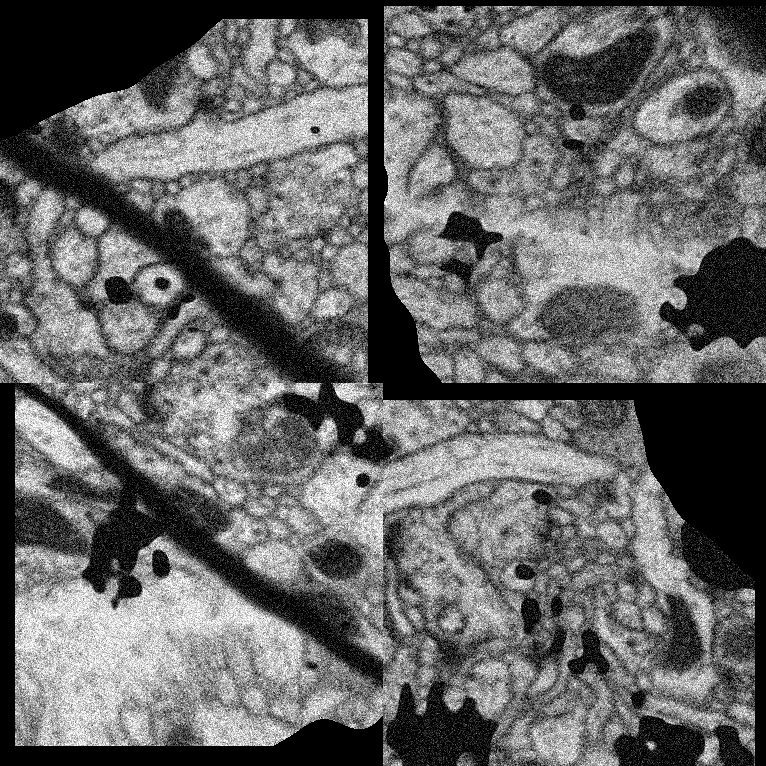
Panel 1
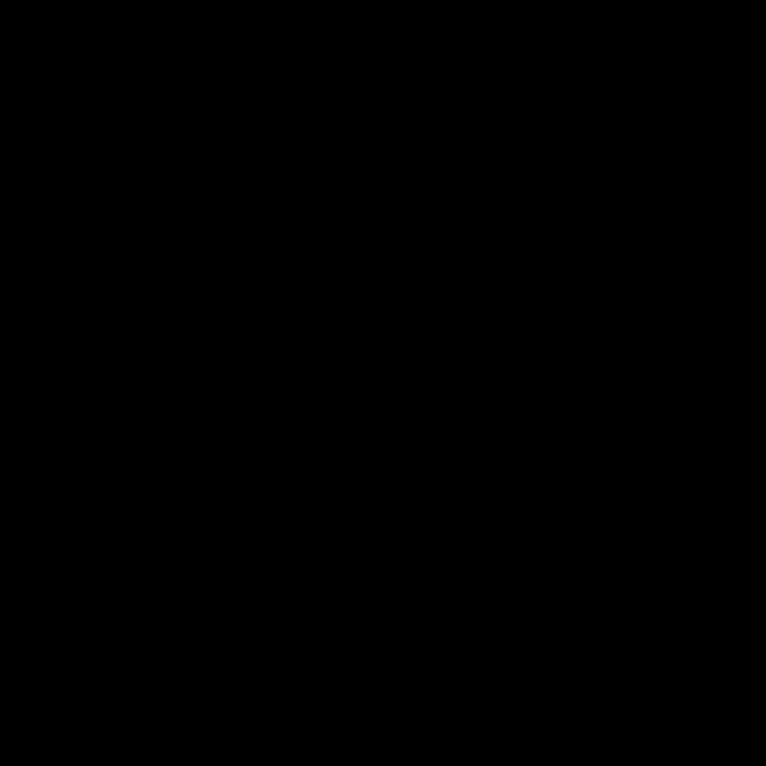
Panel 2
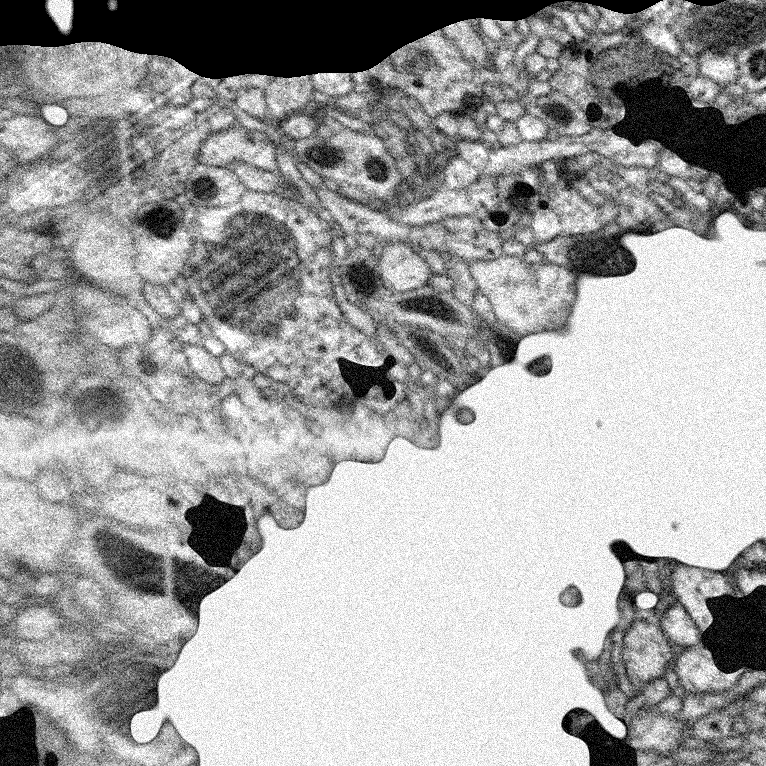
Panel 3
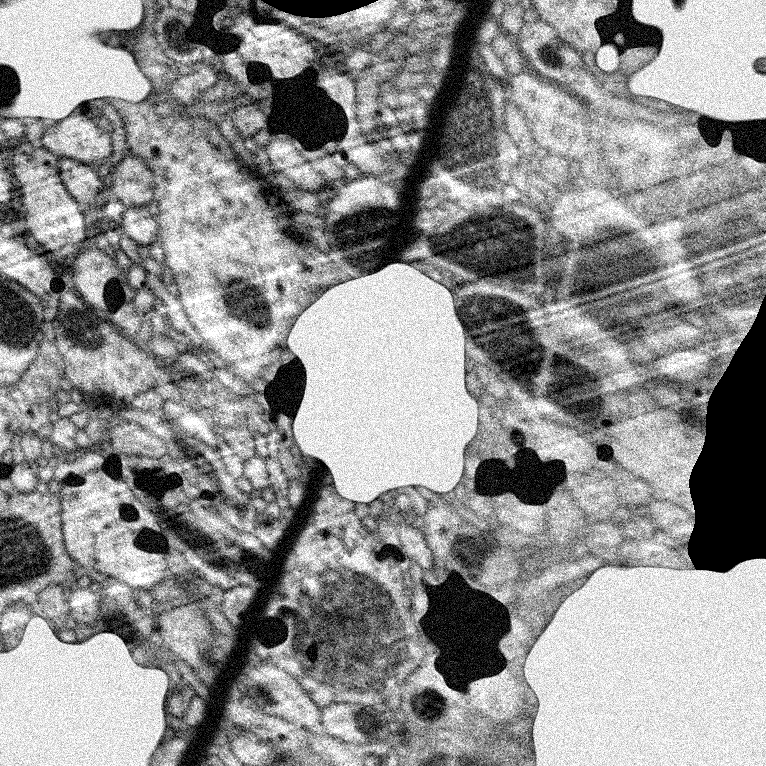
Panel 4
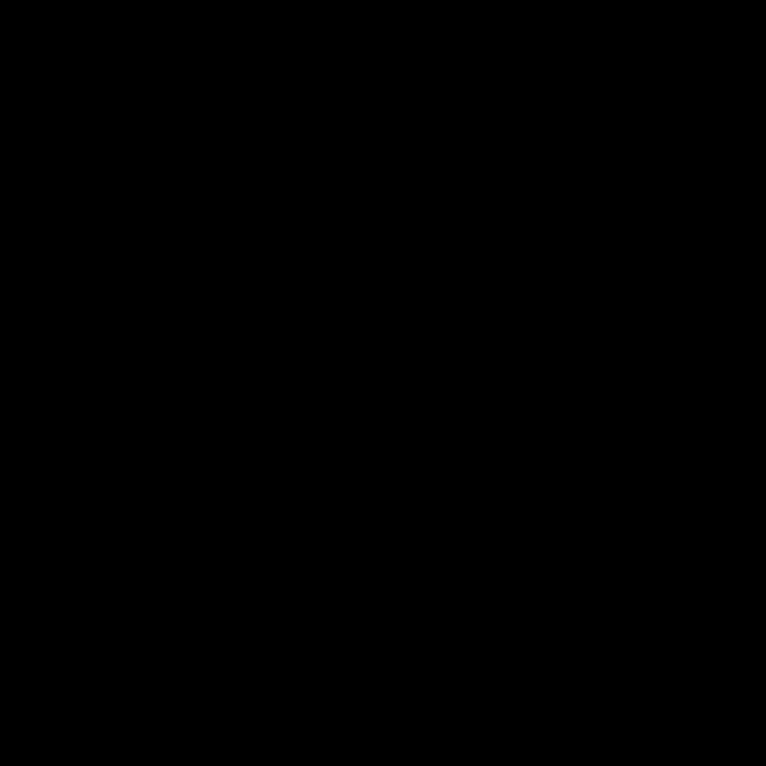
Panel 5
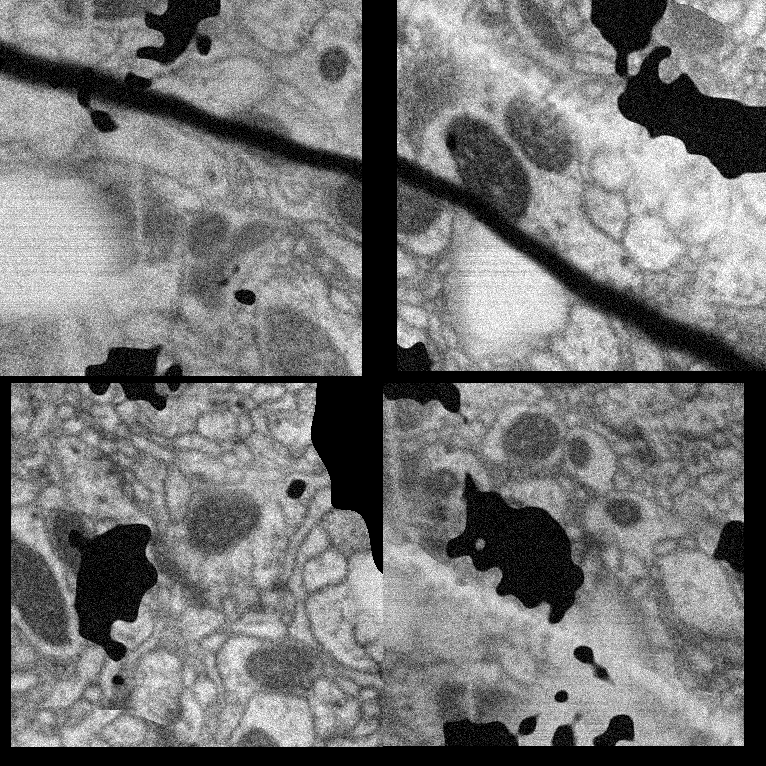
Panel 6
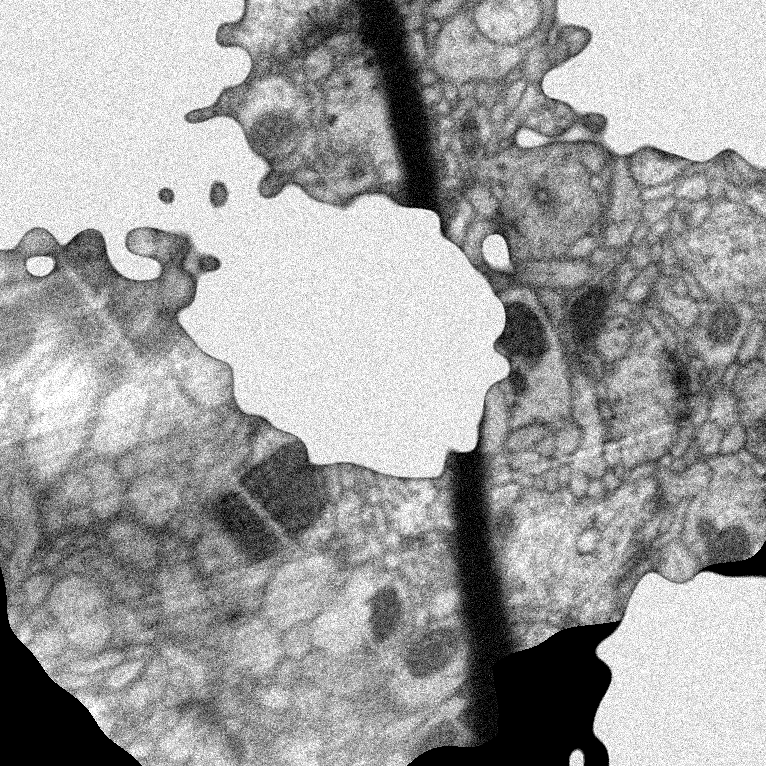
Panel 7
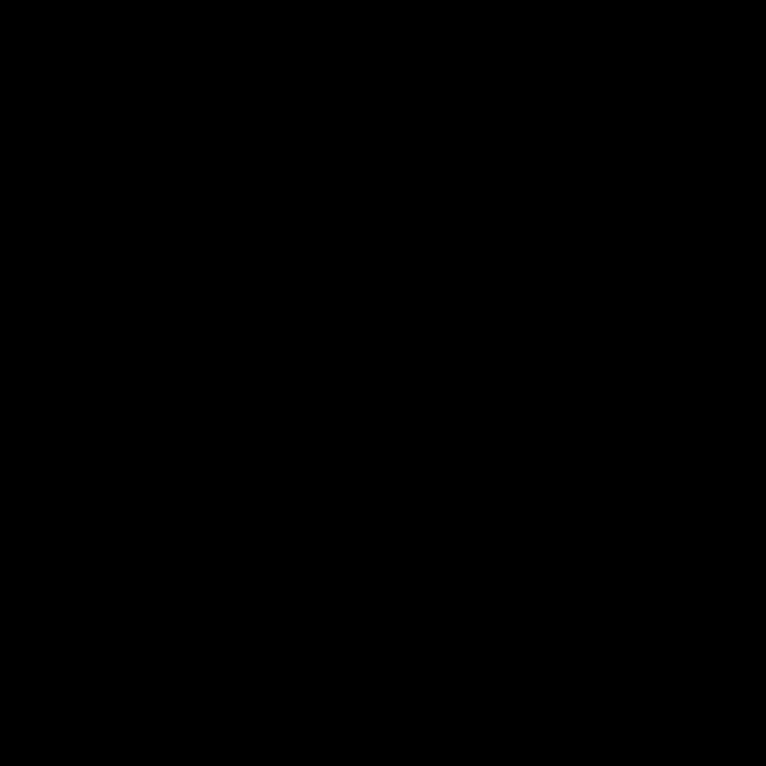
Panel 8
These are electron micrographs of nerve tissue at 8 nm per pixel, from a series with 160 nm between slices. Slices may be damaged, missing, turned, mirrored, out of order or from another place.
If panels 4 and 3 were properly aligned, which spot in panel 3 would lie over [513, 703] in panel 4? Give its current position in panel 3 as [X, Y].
[85, 252]

